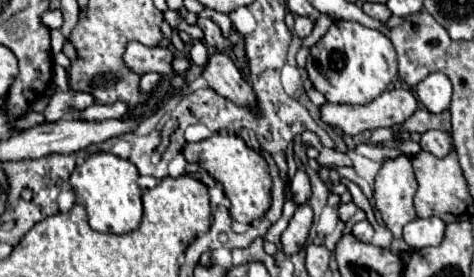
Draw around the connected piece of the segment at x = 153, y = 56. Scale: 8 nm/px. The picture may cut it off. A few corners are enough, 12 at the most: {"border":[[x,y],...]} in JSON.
{"border":[[130,41],[124,63],[138,75],[170,75],[174,53]]}

